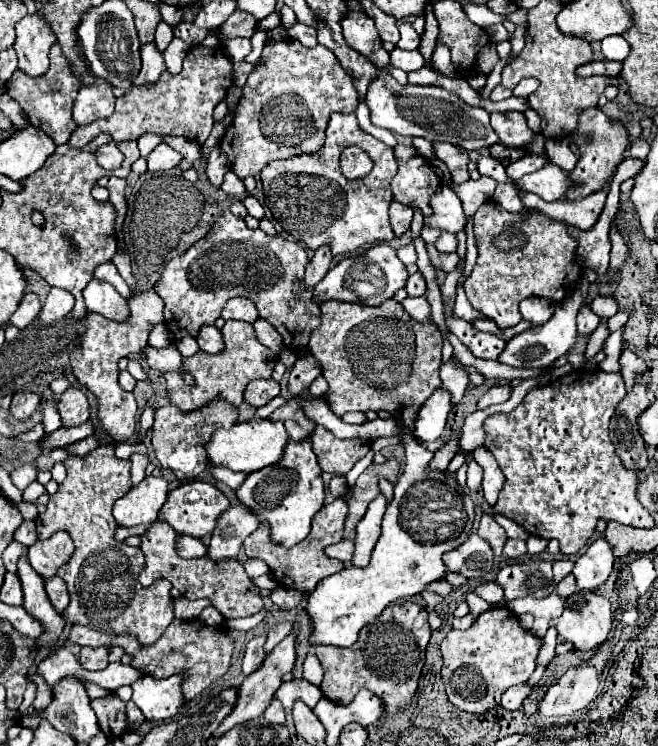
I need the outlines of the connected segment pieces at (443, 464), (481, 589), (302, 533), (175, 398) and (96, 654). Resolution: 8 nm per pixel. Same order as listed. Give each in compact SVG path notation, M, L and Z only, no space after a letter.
M454 436L446 446L442 446L438 452L434 452L434 458L430 460L428 468L430 470L442 470L442 472L446 472L448 462L454 458L456 452L458 452L458 438Z
M486 582L486 584L476 586L474 594L478 594L480 598L484 598L490 604L496 604L496 602L504 600L504 592L502 592L502 588L496 582Z
M288 440L282 460L260 472L252 472L246 476L240 488L236 488L236 496L240 504L244 504L252 514L258 516L260 524L270 526L270 540L280 546L296 546L302 542L308 532L312 518L324 504L324 482L322 468L318 464L316 454L312 452L312 440Z
M226 320L224 328L222 328L222 336L224 336L224 346L226 350L220 356L212 356L206 352L196 352L190 358L184 358L184 368L188 368L188 372L192 372L194 376L194 384L192 388L188 388L188 384L184 384L184 380L180 378L180 374L170 372L164 374L166 378L166 388L168 388L168 400L178 406L184 412L192 412L192 410L200 410L204 406L208 406L214 398L224 398L228 404L236 404L240 406L242 402L242 392L246 388L246 384L254 378L270 378L274 364L278 360L278 356L266 348L264 344L260 344L256 340L256 336L252 334L252 326L248 322L242 320Z
M100 646L100 648L82 648L78 662L86 670L102 670L108 666L108 654L110 646Z

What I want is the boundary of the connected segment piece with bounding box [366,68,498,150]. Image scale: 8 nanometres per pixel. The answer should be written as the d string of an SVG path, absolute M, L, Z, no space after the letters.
M388 68L378 70L378 76L370 82L366 94L370 120L374 126L386 128L394 134L422 136L426 140L460 144L462 148L470 148L470 150L482 150L498 142L498 136L490 126L490 114L484 108L468 106L456 94L440 86L412 86L410 92L406 94L404 90L406 86L398 84Z

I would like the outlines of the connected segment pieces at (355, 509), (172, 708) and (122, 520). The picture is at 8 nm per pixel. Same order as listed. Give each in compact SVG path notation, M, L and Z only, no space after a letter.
M394 458L386 460L384 464L370 464L356 480L356 484L348 490L346 494L346 502L348 502L348 516L344 522L344 538L346 540L354 540L356 538L356 524L362 520L368 504L372 502L372 498L376 498L380 494L378 482L380 478L390 480L392 484L398 482L398 462Z
M178 672L170 678L154 678L154 676L142 676L132 684L132 700L142 710L146 720L150 722L162 722L178 714L184 706L184 694L182 694L182 680L186 678L184 672Z
M146 476L114 504L114 518L118 526L132 528L154 522L166 502L166 494L168 482L162 476Z

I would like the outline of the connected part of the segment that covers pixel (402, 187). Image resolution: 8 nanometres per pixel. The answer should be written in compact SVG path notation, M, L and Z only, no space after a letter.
M412 156L406 164L400 164L398 174L392 178L394 200L410 206L418 206L424 216L430 214L428 200L438 188L438 178L430 166L430 162L422 156Z

